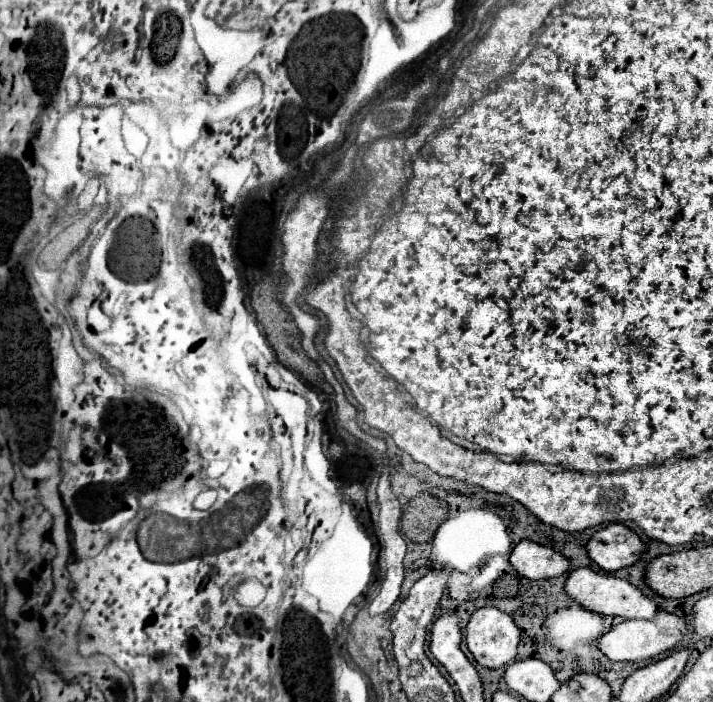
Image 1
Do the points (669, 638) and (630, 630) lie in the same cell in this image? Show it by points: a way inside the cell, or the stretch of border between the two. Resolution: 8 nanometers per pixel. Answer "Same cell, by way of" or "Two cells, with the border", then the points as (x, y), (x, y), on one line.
Same cell, by way of (651, 634)

